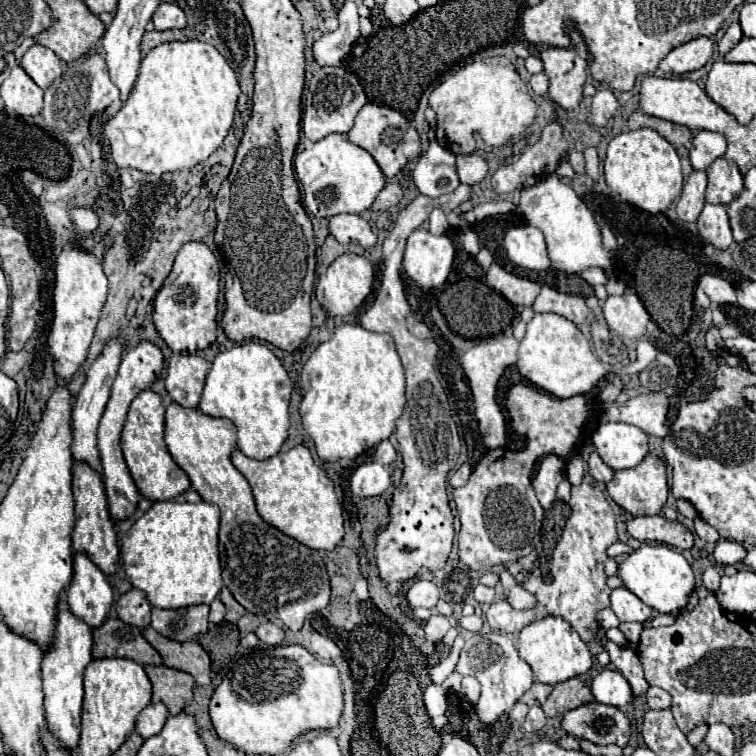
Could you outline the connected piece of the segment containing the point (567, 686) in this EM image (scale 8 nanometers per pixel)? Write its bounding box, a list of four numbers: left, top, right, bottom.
[543,678,593,716]

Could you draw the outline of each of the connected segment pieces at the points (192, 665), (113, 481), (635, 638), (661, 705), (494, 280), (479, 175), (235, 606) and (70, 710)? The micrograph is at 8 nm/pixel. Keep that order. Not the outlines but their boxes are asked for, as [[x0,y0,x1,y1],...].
[[143,628,211,686],[97,340,163,518],[619,622,643,646],[646,686,671,710],[485,262,539,306],[457,154,487,184],[221,588,247,622],[43,602,93,752]]

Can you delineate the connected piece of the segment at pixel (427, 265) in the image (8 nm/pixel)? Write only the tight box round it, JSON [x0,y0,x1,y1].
[403,228,455,288]

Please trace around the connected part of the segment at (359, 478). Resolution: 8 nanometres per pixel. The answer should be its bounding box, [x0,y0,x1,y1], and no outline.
[351,462,391,498]

